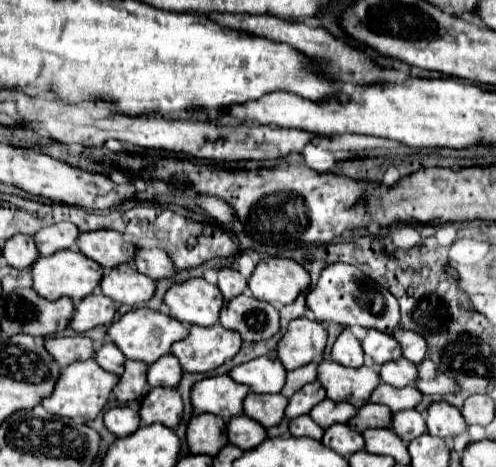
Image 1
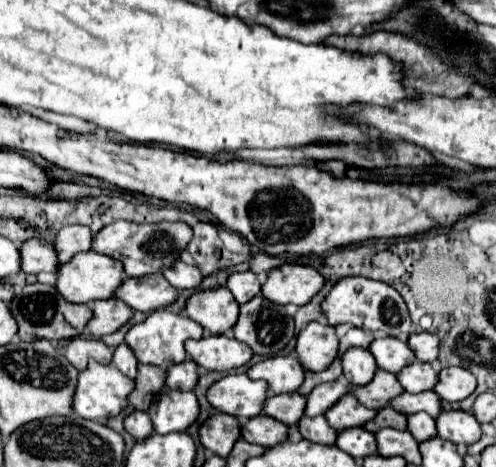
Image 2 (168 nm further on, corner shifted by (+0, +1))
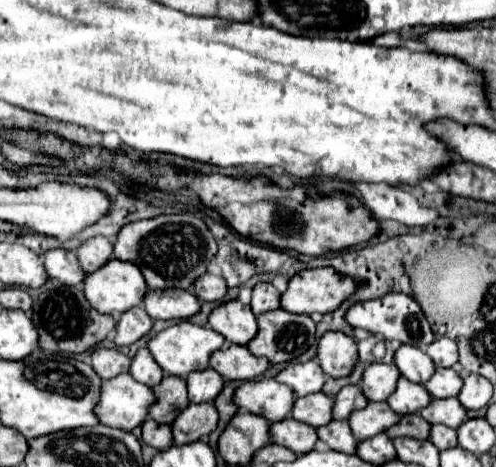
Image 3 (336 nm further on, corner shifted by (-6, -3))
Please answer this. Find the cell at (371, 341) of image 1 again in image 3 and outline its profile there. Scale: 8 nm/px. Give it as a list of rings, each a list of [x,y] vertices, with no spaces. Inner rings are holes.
[[[402,344],[396,350],[394,364],[398,366],[402,376],[406,376],[410,382],[418,382],[418,384],[424,384],[436,370],[434,362],[430,360],[430,356],[426,352],[422,352],[420,348],[408,346],[408,344]]]

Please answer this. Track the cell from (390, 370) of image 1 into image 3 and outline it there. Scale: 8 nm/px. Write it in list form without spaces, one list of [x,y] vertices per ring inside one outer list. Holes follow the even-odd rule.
[[[438,368],[428,382],[424,382],[424,388],[434,398],[448,398],[458,396],[462,388],[462,378],[454,368]]]

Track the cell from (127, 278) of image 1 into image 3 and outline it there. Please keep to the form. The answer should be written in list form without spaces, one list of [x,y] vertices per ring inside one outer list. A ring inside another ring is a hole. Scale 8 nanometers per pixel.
[[[148,290],[142,306],[154,320],[186,320],[200,310],[200,300],[188,290]]]

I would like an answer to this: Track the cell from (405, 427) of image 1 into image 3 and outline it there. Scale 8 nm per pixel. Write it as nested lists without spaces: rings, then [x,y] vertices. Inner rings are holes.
[[[432,424],[432,426],[430,426],[430,442],[432,442],[438,450],[454,448],[454,446],[456,446],[456,432],[450,430],[448,426]]]

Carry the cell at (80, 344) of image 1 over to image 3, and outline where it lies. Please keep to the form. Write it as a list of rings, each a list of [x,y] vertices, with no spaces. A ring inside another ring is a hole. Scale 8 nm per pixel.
[[[98,348],[92,352],[92,368],[94,372],[102,378],[114,378],[116,374],[128,372],[130,368],[130,358],[126,354],[122,354],[120,350],[108,350],[108,348]]]

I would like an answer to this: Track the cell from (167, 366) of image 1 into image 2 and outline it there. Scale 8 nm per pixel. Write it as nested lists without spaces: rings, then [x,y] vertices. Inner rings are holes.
[[[184,360],[182,364],[170,366],[166,386],[170,390],[194,390],[194,386],[198,382],[198,370],[196,368],[198,366],[192,360]]]

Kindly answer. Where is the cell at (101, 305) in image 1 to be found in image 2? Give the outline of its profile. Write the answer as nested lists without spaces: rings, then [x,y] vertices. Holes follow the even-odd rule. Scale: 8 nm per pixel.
[[[110,298],[108,302],[96,302],[94,318],[88,322],[88,332],[94,338],[112,334],[122,328],[132,318],[132,314],[132,308],[118,298]]]

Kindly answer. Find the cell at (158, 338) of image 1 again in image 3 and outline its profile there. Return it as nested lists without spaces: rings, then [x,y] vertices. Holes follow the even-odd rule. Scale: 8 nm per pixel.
[[[180,320],[178,324],[168,326],[166,330],[152,336],[148,342],[148,350],[154,356],[156,364],[162,368],[164,376],[170,376],[170,374],[188,376],[194,370],[204,370],[208,366],[210,354],[220,350],[222,346],[224,346],[224,338],[220,334],[216,334],[212,328],[196,326],[188,320]]]

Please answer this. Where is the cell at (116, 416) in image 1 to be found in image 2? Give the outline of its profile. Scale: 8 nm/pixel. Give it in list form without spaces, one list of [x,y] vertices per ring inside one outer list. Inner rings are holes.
[[[138,410],[124,418],[124,426],[136,440],[144,440],[154,432],[150,416],[146,412],[138,412]]]

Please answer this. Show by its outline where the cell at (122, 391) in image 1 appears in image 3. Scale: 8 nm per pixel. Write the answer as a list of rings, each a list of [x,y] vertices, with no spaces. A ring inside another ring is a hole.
[[[164,376],[162,382],[152,390],[156,404],[150,406],[148,416],[160,424],[172,424],[178,412],[188,406],[186,380],[182,376]]]

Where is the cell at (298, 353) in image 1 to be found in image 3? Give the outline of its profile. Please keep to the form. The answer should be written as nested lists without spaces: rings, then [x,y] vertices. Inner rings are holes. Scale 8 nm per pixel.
[[[324,332],[318,340],[316,358],[328,376],[348,376],[358,358],[356,340],[344,332]]]

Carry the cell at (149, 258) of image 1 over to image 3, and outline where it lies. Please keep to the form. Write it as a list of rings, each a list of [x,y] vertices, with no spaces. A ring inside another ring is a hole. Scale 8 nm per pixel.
[[[210,272],[198,276],[194,280],[194,286],[190,288],[190,292],[194,296],[198,296],[200,300],[206,300],[206,302],[220,302],[226,294],[226,282],[222,276],[214,276]]]

